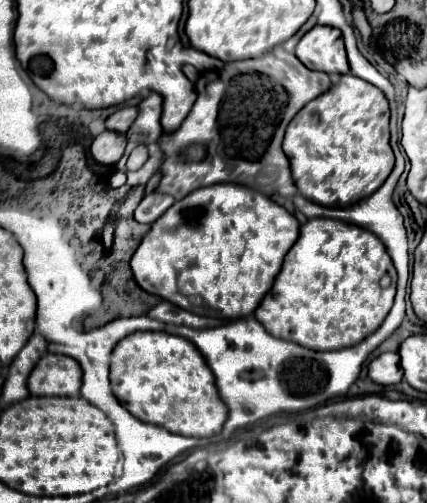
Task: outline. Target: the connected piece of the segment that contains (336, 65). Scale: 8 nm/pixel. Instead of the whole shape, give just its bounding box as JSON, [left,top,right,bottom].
[296,25,350,73]

